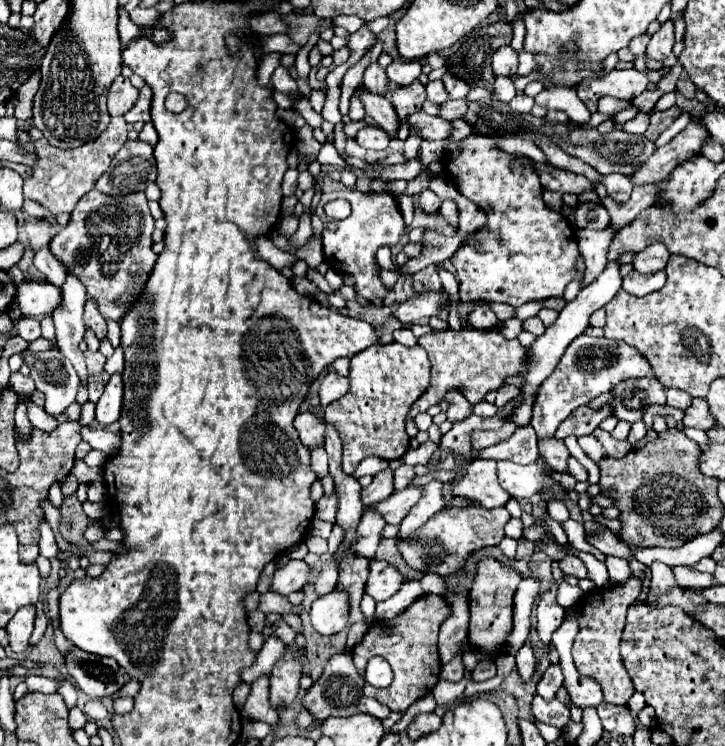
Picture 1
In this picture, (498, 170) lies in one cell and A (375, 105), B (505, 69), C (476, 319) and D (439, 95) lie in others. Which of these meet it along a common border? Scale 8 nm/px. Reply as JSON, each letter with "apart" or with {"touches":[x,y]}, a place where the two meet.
{"A":"apart","B":"apart","C":{"touches":[482,300]},"D":"apart"}

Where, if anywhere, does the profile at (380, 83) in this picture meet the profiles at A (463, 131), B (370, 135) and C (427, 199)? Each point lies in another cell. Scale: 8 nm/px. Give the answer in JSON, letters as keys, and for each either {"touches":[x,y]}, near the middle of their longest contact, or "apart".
{"A":"apart","B":"apart","C":"apart"}

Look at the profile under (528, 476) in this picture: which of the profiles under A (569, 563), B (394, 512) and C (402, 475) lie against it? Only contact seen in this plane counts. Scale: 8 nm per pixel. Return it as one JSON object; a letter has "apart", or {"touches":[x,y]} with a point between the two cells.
{"A":"apart","B":"apart","C":"apart"}

